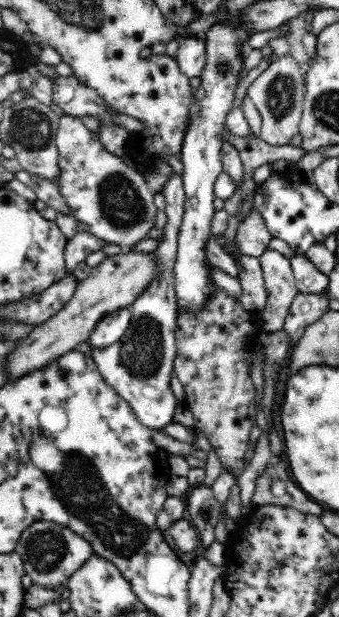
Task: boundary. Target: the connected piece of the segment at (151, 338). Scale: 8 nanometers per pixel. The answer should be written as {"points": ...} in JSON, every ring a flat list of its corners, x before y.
{"points":[[174,170,169,172,161,192,165,198,166,223,157,239,157,249,152,252,153,262,157,268,155,277,129,307,132,319,125,333,117,342,105,347,90,345,89,353,103,380,131,404,133,412,145,426,157,431,174,421,174,411,179,403,169,388,169,382,173,375,172,363,176,356,174,335,179,306,175,294,174,268,178,253,178,232,185,203,182,174]]}

